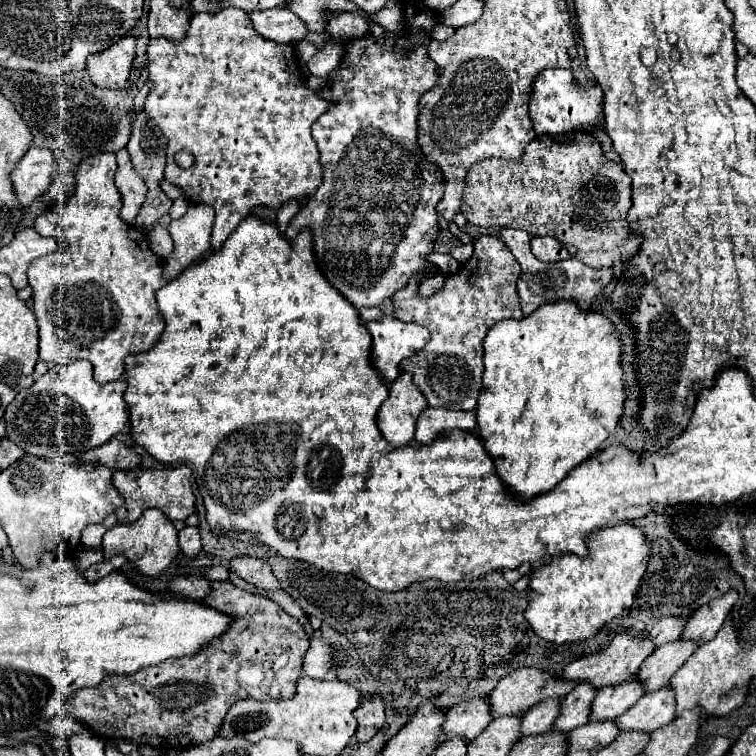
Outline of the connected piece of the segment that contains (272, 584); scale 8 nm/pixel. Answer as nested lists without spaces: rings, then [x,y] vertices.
[[[236,557],[230,561],[230,567],[242,577],[244,581],[252,583],[254,587],[260,587],[264,591],[276,591],[280,589],[278,579],[274,577],[270,565],[256,557]]]

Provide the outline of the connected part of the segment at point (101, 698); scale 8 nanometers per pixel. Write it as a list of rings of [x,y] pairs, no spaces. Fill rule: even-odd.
[[[212,581],[210,589],[212,591],[202,599],[202,603],[232,617],[232,625],[222,633],[222,637],[210,641],[210,645],[200,649],[194,657],[171,658],[162,665],[140,669],[134,677],[106,677],[106,681],[94,689],[80,689],[74,697],[66,699],[66,711],[104,741],[128,739],[148,747],[188,747],[192,743],[214,739],[236,699],[278,701],[294,697],[296,681],[302,673],[302,657],[310,647],[304,627],[272,599],[238,589],[230,581]]]

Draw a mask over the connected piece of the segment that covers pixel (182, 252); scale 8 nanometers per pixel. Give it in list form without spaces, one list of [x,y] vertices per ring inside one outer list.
[[[190,205],[182,219],[170,221],[168,233],[174,241],[174,253],[166,257],[166,275],[178,277],[194,259],[210,251],[210,233],[214,209],[206,205]]]

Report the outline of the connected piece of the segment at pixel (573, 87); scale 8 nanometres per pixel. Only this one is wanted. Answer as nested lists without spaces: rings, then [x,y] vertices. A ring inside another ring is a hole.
[[[544,69],[534,81],[534,93],[530,95],[530,115],[534,117],[534,133],[562,134],[581,125],[600,125],[602,115],[602,89],[598,85],[578,85],[570,69]]]

